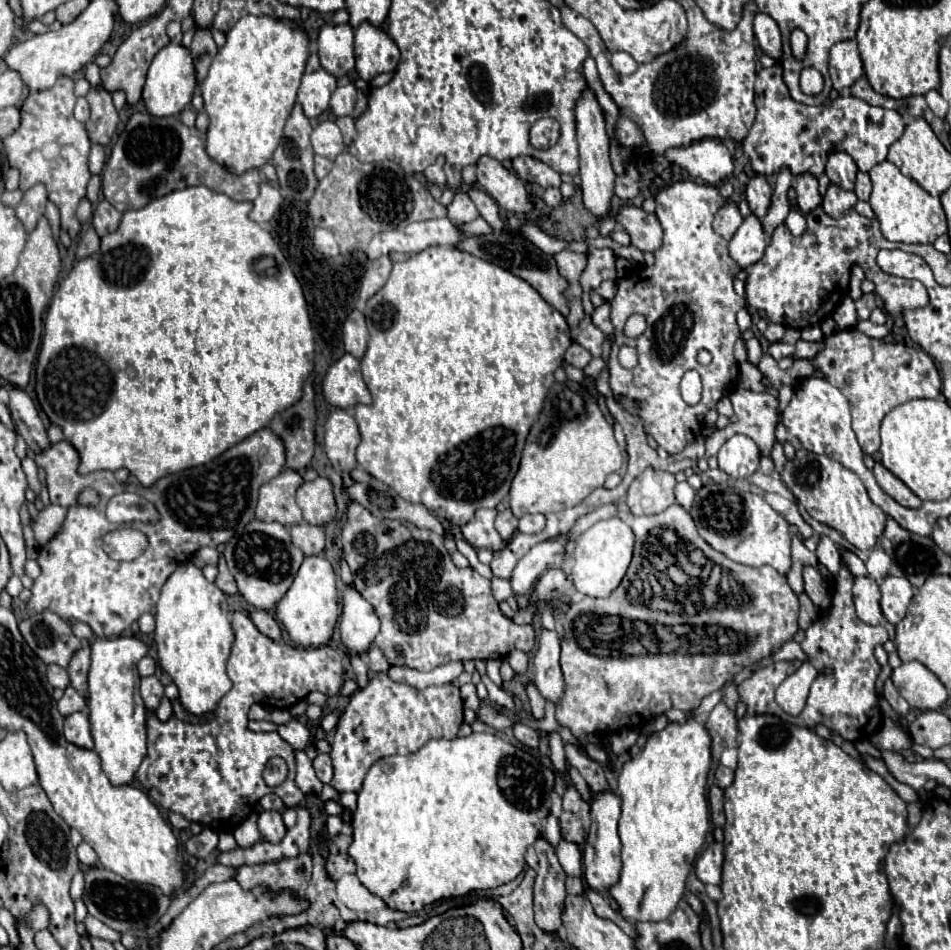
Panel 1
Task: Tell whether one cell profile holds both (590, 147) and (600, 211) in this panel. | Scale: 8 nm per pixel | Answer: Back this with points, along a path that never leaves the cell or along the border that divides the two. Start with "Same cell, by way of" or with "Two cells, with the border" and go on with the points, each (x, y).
Same cell, by way of (595, 191)

